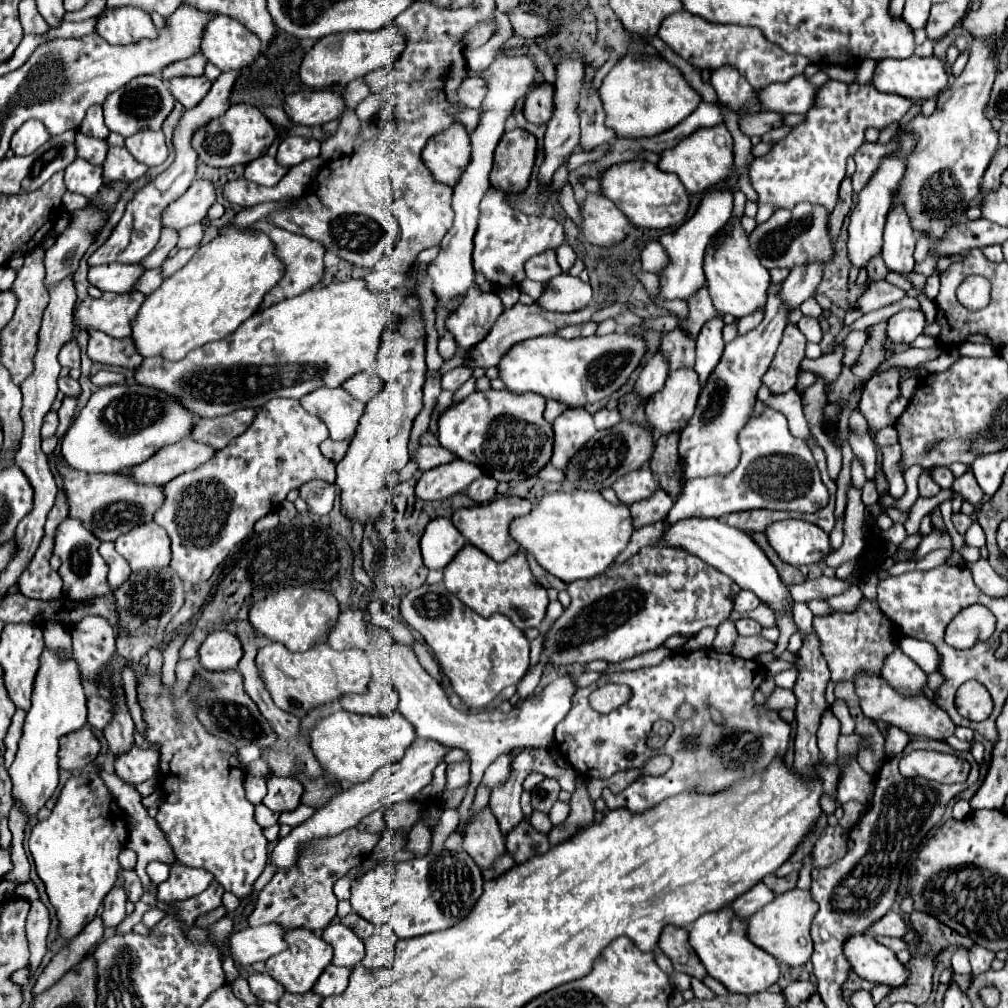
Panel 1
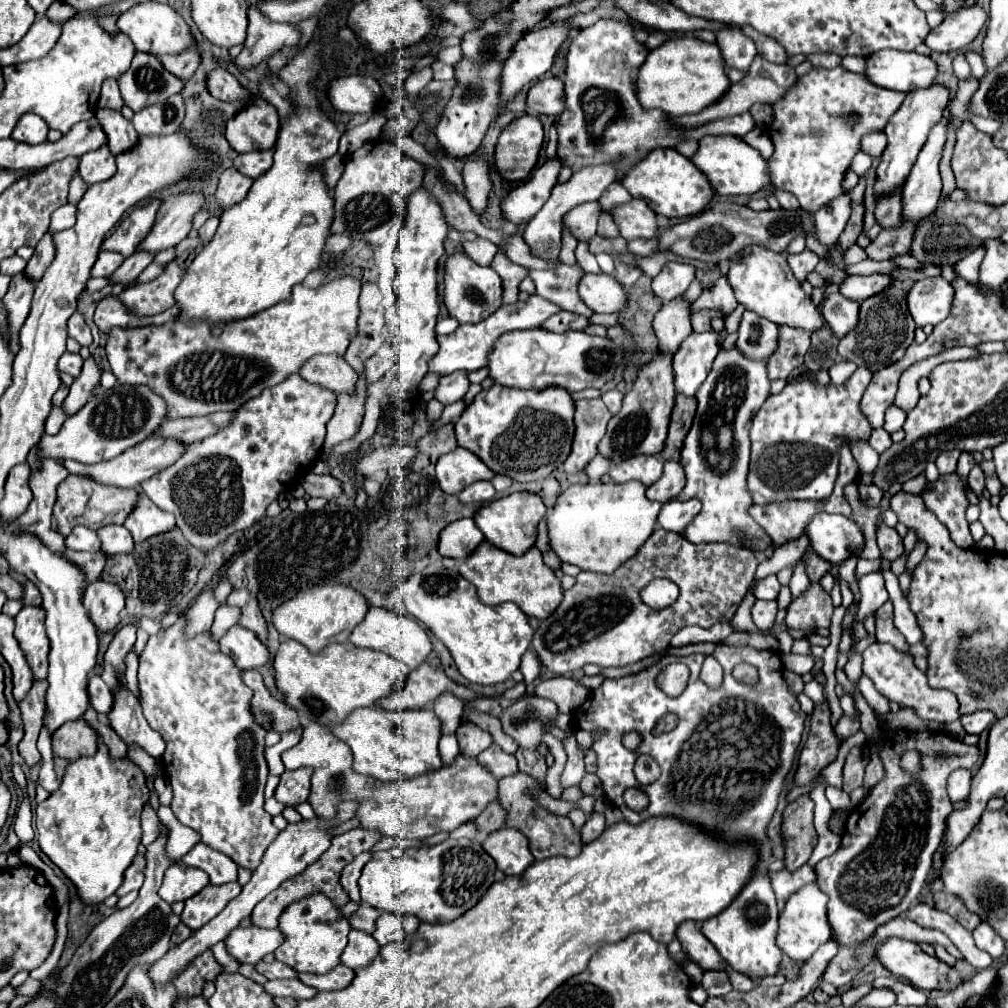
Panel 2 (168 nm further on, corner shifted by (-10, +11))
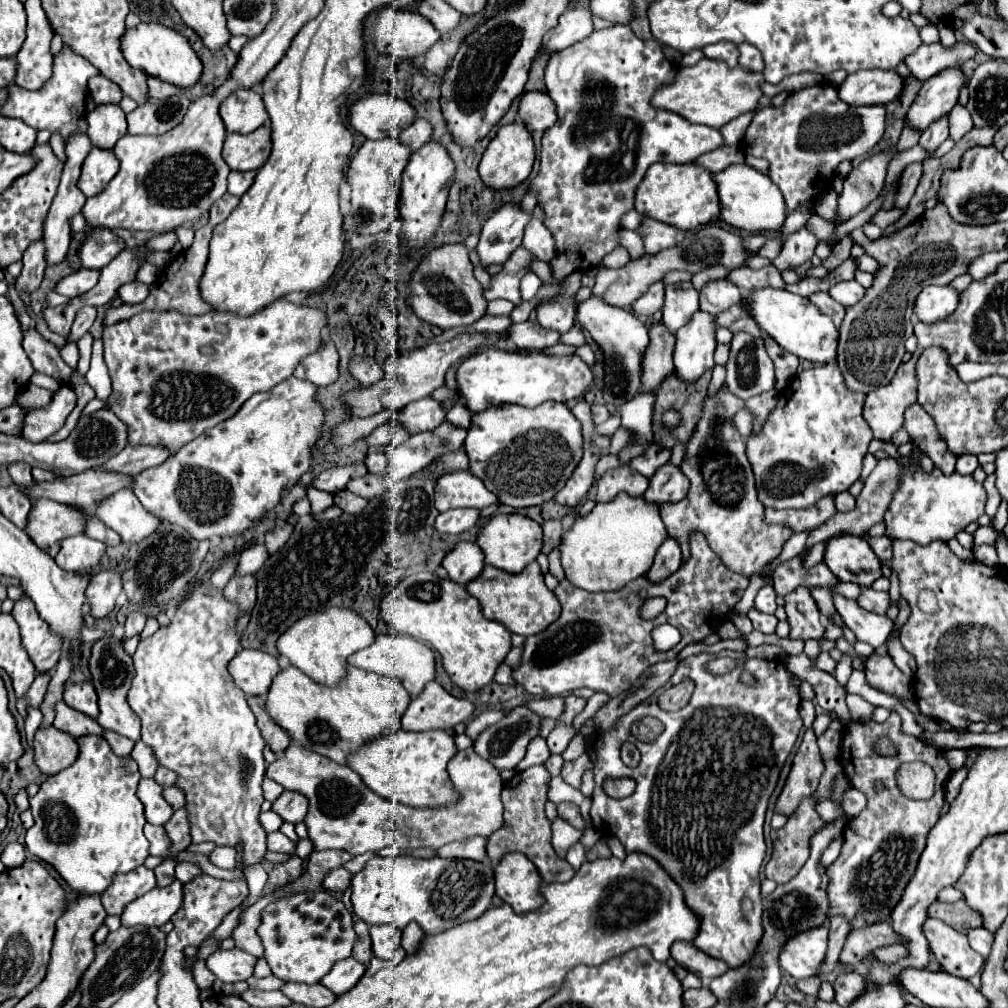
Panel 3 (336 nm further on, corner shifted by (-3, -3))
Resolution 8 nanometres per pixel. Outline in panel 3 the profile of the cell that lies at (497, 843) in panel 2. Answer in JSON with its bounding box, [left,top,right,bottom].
[494,855,544,913]

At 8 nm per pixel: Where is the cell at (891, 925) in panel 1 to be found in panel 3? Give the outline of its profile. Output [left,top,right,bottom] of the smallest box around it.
[924,919,984,979]

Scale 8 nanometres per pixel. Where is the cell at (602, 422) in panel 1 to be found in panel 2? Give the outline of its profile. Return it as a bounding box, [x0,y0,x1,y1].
[601,389,623,415]

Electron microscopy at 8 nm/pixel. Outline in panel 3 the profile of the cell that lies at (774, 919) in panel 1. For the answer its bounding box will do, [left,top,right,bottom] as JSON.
[780,929,828,979]

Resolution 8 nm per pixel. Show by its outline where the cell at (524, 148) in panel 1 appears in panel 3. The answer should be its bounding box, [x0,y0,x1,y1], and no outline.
[478,123,534,189]

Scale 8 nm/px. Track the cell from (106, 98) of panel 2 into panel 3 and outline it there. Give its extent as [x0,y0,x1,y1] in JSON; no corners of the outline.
[88,73,122,105]

